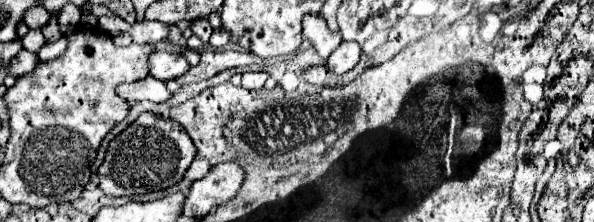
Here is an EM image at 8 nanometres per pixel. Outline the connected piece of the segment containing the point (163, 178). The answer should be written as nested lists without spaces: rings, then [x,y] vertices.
[[[144,112],[112,140],[106,158],[98,168],[100,190],[108,196],[138,196],[152,190],[172,188],[184,178],[194,156],[196,148],[178,122]]]

